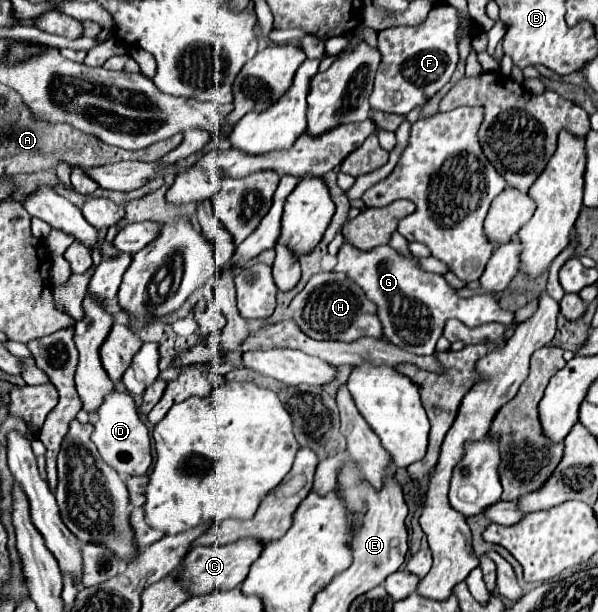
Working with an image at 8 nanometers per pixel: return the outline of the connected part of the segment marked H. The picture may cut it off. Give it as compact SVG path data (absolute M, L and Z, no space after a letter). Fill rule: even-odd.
M336 271L312 275L306 287L292 299L290 309L294 311L296 325L318 341L354 341L358 337L382 335L374 303L364 297L364 291L352 279Z

